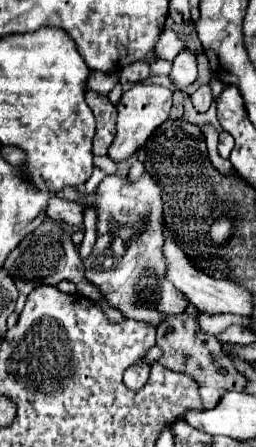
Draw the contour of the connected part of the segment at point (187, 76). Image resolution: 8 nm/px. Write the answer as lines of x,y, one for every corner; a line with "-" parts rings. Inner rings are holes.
181,50
173,60
169,80
177,92
183,92
187,86
191,86
197,80
197,56
189,50

